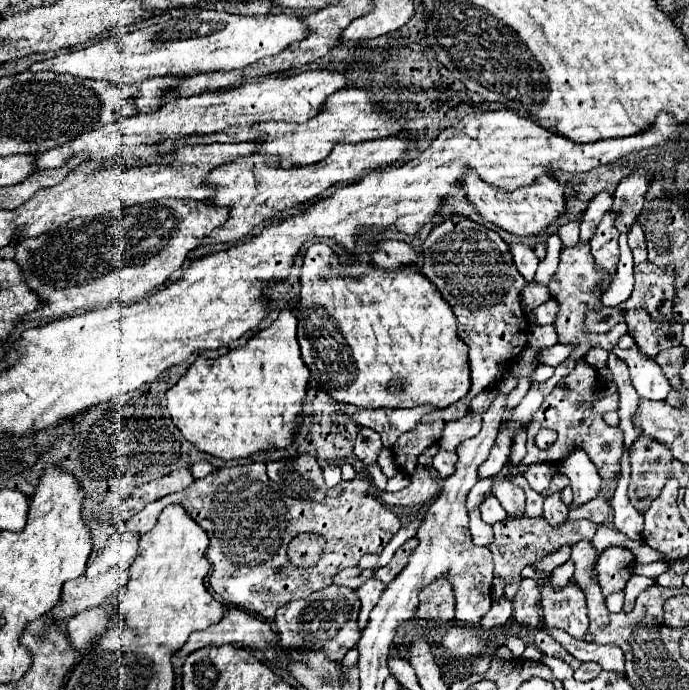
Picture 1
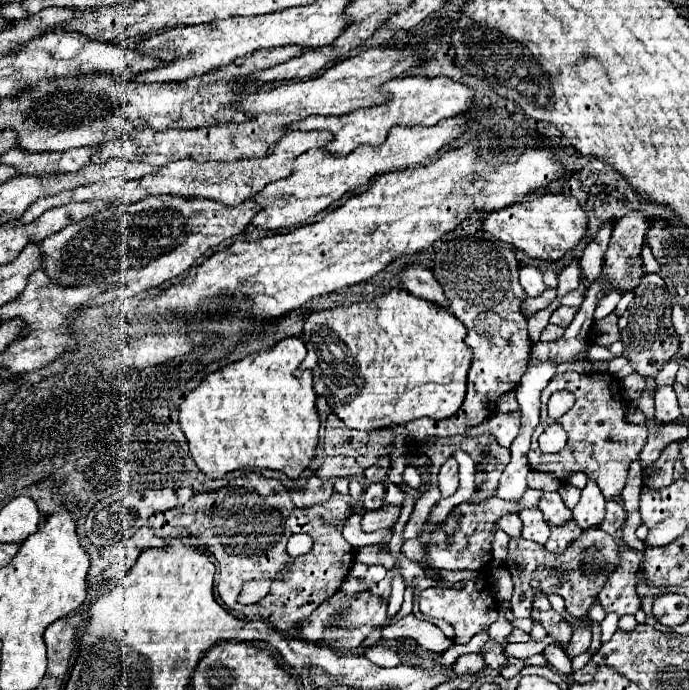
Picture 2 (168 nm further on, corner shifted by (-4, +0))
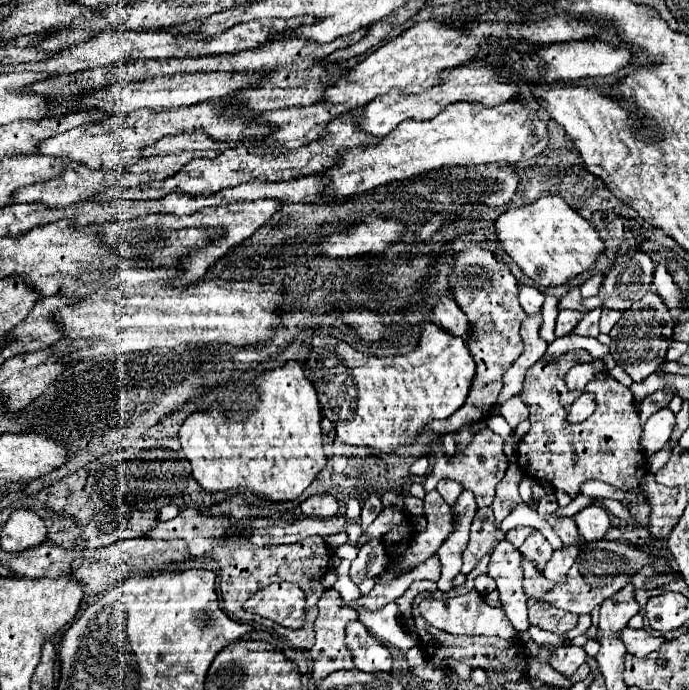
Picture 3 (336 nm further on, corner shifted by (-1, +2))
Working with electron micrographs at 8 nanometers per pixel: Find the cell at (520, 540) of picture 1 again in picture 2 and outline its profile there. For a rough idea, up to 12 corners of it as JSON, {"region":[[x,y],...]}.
{"region":[[586,529],[548,553],[510,539],[512,611],[530,617],[538,579],[572,617],[586,617],[620,565],[620,545]]}

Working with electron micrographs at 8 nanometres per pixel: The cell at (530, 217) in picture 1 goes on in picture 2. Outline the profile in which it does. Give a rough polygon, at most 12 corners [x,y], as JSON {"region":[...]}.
{"region":[[568,195],[484,213],[484,229],[530,259],[558,261],[586,237]]}

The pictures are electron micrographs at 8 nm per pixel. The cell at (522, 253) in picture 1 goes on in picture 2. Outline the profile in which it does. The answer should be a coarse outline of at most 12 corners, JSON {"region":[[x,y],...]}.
{"region":[[520,267],[520,285],[528,297],[546,289],[538,267]]}

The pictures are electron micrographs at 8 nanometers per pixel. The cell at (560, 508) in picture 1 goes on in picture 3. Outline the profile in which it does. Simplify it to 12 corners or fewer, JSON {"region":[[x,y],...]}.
{"region":[[579,547],[555,549],[543,575],[563,583]]}

